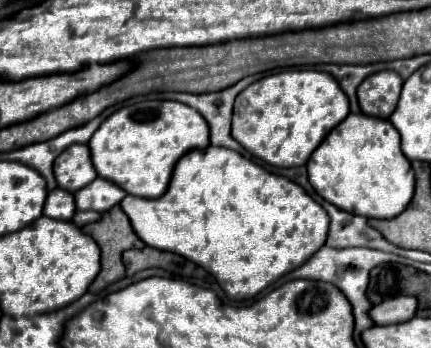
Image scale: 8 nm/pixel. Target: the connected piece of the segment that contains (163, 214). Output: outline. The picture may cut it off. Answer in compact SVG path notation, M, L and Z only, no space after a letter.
M227 148L191 150L175 164L171 184L161 198L125 196L121 202L137 236L159 250L175 252L217 278L231 300L249 300L273 286L283 274L303 266L327 240L327 212L295 182L275 176Z

